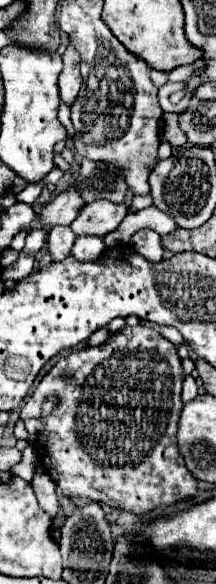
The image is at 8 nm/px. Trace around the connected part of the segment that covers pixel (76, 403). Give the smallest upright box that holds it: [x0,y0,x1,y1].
[20,325,198,515]

